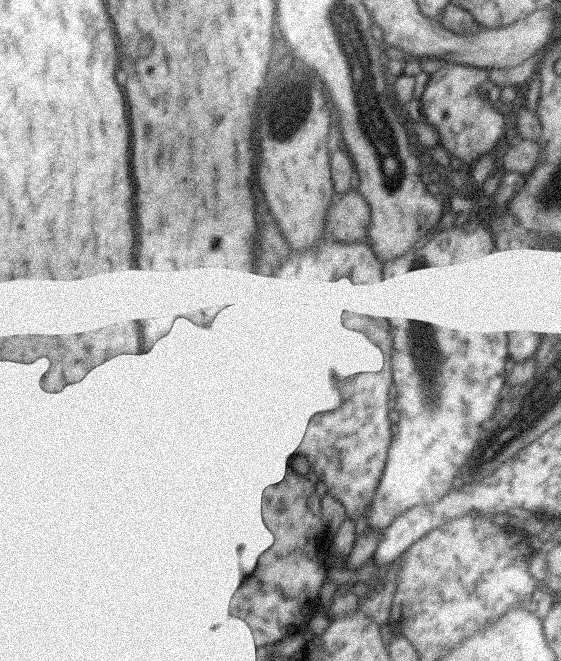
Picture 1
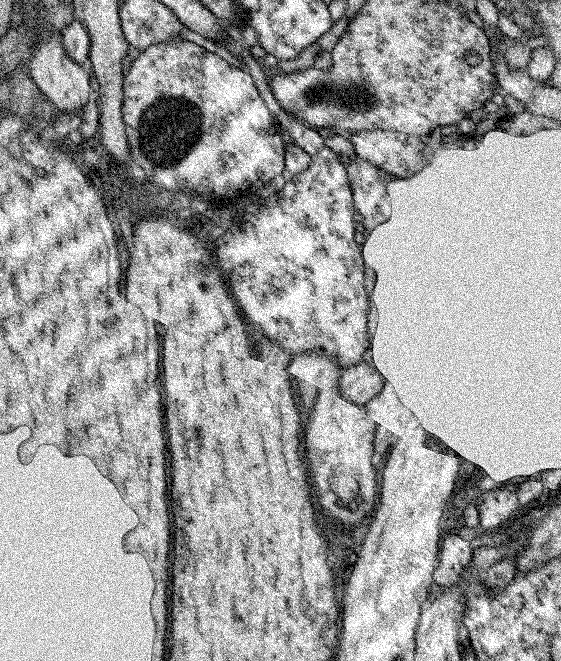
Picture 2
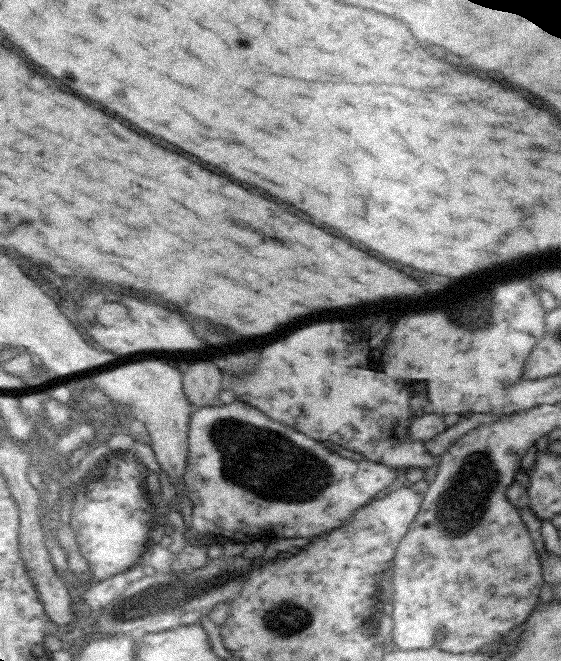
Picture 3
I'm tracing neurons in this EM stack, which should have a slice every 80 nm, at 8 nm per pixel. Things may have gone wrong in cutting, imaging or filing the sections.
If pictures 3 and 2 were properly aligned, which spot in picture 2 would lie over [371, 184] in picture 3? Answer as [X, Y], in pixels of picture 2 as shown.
[102, 318]

